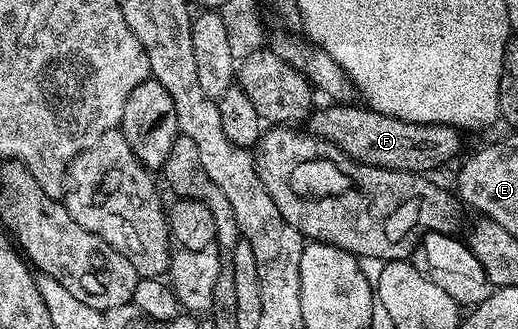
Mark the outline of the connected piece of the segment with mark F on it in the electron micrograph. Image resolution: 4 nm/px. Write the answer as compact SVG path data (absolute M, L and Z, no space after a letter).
M329 103L326 106L322 113L314 112L308 118L308 128L314 137L331 142L360 165L429 175L432 169L447 164L461 149L463 133L453 125L407 122L381 114L361 103Z

